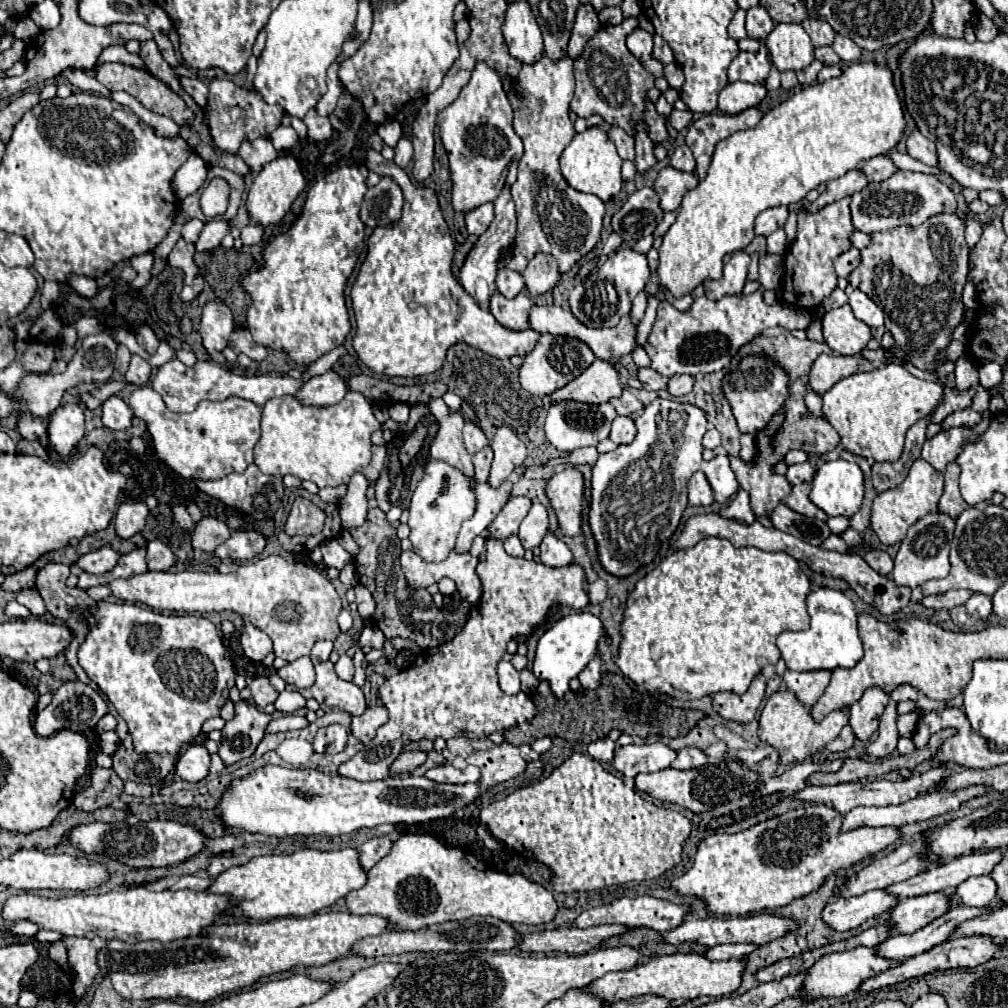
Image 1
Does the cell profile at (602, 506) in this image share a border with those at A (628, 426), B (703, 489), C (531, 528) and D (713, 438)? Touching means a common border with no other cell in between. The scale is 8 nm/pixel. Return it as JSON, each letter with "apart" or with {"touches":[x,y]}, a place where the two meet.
{"A":{"touches":[634,437]},"B":{"touches":[707,481]},"C":"apart","D":{"touches":[702,439]}}

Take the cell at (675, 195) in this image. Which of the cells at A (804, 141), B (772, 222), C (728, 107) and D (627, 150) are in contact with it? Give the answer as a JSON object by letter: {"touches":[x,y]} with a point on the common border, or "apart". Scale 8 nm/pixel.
{"A":{"touches":[685,194]},"B":"apart","C":"apart","D":"apart"}

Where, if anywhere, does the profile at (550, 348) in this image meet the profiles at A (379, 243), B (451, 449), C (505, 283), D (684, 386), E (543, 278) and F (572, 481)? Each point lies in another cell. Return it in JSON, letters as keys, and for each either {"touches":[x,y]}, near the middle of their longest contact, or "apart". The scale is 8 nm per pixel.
{"A":{"touches":[533,346]},"B":"apart","C":"apart","D":"apart","E":"apart","F":"apart"}

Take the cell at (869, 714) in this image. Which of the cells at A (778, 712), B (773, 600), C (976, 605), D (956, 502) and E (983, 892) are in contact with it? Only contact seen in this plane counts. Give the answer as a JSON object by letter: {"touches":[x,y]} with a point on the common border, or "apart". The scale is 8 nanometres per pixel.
{"A":{"touches":[847,716]},"B":"apart","C":"apart","D":"apart","E":"apart"}

